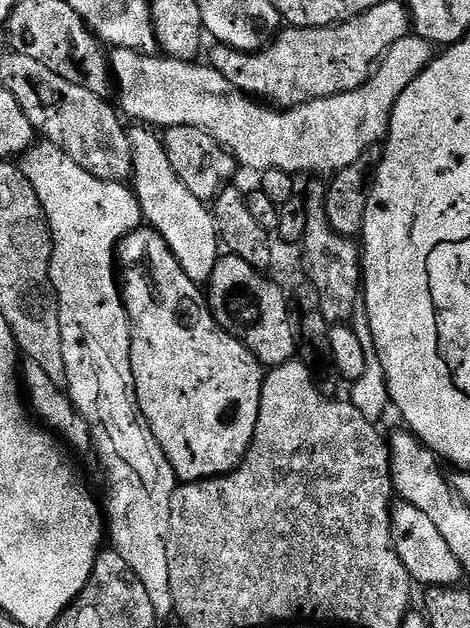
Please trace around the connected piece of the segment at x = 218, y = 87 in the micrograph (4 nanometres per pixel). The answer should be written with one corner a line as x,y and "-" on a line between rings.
407,35
404,39
400,39
396,43
392,43
392,47
387,53
382,56
382,60
378,62
375,70
371,73
367,81
360,87
356,87
356,91
348,91
340,95
332,95
324,99
316,99
309,101
303,105
297,105
291,109
279,109
271,107
269,104
263,103
253,97
247,97
244,93
239,93
230,88
228,79
224,79
224,75
220,75
220,71
211,69
209,64
195,63
194,61
177,61
174,57
167,57
165,55
155,55
153,53
144,53
136,49
116,49
111,48
108,53
108,60
110,62
110,71
112,74
113,84
116,86
116,93
118,89
118,101
116,105
119,110
127,118
135,117
135,122
141,123
146,127
165,127
171,129
172,127
198,127
204,130
208,135
212,135
212,139
216,139
225,147
230,156
234,158
239,166
242,165
246,169
258,169
257,171
265,171
267,169
279,169
291,175
299,175
298,173
327,173
333,175
340,172
344,167
352,167
352,163
356,163
360,159
360,155
364,155
364,151
375,148
385,138
390,131
390,112
396,107
396,103
400,99
400,95
404,95
404,91
408,87
408,83
412,83
412,79
416,79
422,74
434,60
436,56
436,49
431,42
420,39
413,35

